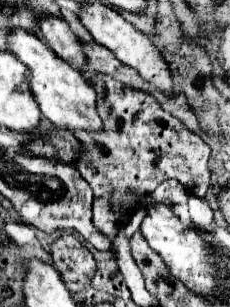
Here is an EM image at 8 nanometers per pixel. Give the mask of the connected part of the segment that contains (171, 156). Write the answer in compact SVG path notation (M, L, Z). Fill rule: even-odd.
M94 74L88 78L96 88L96 112L102 118L102 132L74 132L82 150L74 166L90 184L94 196L112 194L118 200L130 200L156 190L164 180L176 178L194 196L204 196L210 186L210 146L186 130L186 126L162 110L154 96L128 88L108 74ZM128 188L132 192L128 192Z

